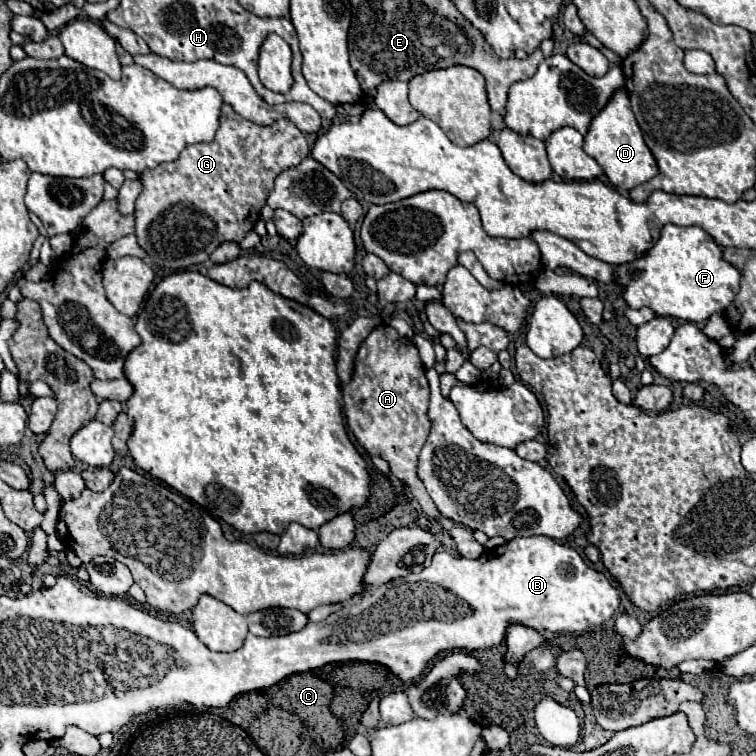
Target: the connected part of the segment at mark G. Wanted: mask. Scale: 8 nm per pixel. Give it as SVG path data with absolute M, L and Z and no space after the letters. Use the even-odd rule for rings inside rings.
M228 104L222 106L220 130L216 140L208 144L186 146L176 162L160 164L154 170L142 174L142 194L136 200L136 238L146 250L148 260L154 266L170 270L186 270L202 264L222 242L240 242L258 222L260 210L266 204L268 194L274 188L274 180L280 172L298 166L310 152L304 134L286 118L280 118L272 126L258 126L238 116Z

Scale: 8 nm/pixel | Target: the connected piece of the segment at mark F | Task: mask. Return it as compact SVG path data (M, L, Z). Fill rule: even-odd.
M666 224L662 228L660 240L654 248L630 264L622 264L618 270L618 282L624 286L622 298L630 308L650 308L658 316L680 318L686 322L702 324L712 314L724 312L738 288L740 270L724 260L722 246L698 226L680 228Z

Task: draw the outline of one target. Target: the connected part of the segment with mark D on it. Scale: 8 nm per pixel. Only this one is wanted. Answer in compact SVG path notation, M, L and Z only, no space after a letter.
M618 90L608 106L592 120L590 130L584 136L584 152L592 156L602 166L608 180L622 190L632 190L634 186L658 174L658 164L642 138L642 130L636 124L636 118L630 110L630 100L624 90Z

